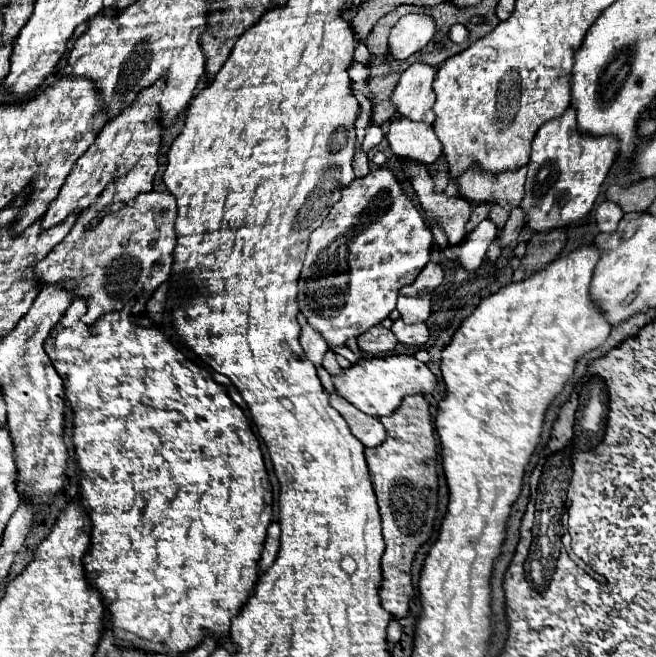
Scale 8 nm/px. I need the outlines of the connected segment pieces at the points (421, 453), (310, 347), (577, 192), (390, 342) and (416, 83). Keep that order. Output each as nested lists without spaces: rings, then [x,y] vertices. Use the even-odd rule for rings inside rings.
[[[412,395],[402,401],[402,407],[390,417],[380,417],[388,437],[376,449],[366,449],[372,487],[378,497],[382,515],[382,533],[386,551],[382,555],[382,585],[380,603],[394,619],[408,615],[408,603],[414,597],[410,581],[416,551],[428,541],[434,529],[438,507],[438,471],[436,471],[436,429],[430,415],[430,405],[422,395]]]
[[[306,325],[306,327],[302,329],[302,333],[300,333],[300,345],[302,345],[304,353],[308,355],[308,359],[310,359],[316,367],[320,367],[320,365],[322,365],[322,359],[324,359],[324,355],[326,355],[326,351],[328,351],[326,341],[322,339],[322,335],[318,335],[316,331],[310,329],[310,325]]]
[[[568,107],[560,117],[544,123],[532,141],[526,195],[520,203],[522,209],[526,209],[526,223],[532,231],[568,227],[588,215],[598,197],[600,185],[620,151],[620,141],[616,135],[584,135],[574,117],[576,109]]]
[[[376,325],[376,327],[370,327],[366,333],[362,333],[358,337],[358,347],[360,351],[364,353],[370,353],[370,355],[378,355],[378,353],[386,353],[386,351],[392,351],[396,347],[398,339],[396,335],[382,327],[382,325]]]
[[[416,61],[412,63],[400,77],[392,101],[402,117],[408,117],[412,121],[424,121],[434,123],[434,111],[432,105],[436,101],[436,93],[432,89],[432,81],[436,77],[436,67]]]

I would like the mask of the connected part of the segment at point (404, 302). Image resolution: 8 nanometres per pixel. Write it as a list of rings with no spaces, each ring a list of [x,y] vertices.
[[[430,293],[424,297],[398,297],[396,309],[400,311],[400,317],[404,323],[420,323],[430,317],[432,305],[430,305]]]

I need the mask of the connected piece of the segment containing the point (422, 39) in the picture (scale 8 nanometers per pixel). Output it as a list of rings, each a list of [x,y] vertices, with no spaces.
[[[428,13],[404,15],[390,33],[390,53],[396,59],[406,59],[420,51],[436,33],[436,21]]]

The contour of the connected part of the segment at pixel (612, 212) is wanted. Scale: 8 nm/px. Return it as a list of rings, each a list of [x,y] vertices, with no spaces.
[[[600,203],[596,209],[596,227],[600,233],[614,233],[618,229],[620,219],[624,217],[624,211],[616,203]]]

